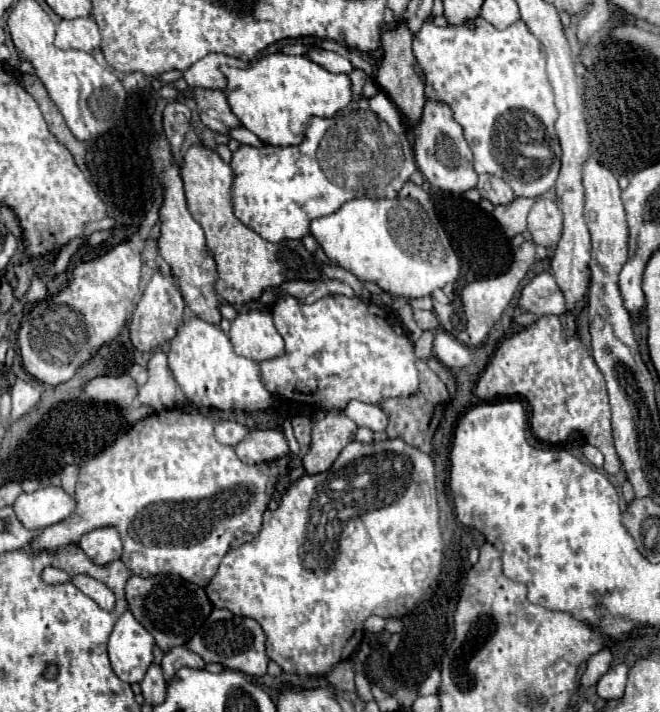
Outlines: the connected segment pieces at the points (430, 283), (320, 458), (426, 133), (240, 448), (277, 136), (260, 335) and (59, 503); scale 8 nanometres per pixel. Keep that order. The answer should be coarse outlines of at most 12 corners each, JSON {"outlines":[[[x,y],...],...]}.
{"outlines":[[[429,193],[311,221],[333,263],[393,297],[459,277]],[[339,411],[315,419],[307,475],[327,471],[357,425]],[[427,101],[415,161],[443,191],[477,185],[473,153],[447,105]],[[249,429],[235,445],[241,461],[261,463],[287,455],[279,429]],[[305,55],[221,69],[243,127],[299,145],[311,117],[353,101],[351,79]],[[241,309],[231,323],[237,355],[283,355],[271,313]],[[49,485],[21,493],[13,509],[41,531],[75,511],[75,497]]]}

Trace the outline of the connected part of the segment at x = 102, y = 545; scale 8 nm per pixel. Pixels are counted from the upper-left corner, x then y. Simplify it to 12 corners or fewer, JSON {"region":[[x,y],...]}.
{"region":[[111,527],[85,533],[79,547],[101,565],[123,553],[119,531]]}

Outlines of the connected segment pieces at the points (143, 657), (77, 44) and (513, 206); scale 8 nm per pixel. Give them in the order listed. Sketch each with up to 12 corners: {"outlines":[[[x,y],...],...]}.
{"outlines":[[[125,611],[107,641],[115,675],[139,683],[155,639]],[[61,19],[59,49],[97,51],[101,33],[95,19]],[[515,197],[495,207],[493,217],[513,239],[525,233],[535,199]]]}

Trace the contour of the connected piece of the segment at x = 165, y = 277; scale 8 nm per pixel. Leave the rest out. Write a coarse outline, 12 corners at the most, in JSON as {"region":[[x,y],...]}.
{"region":[[155,271],[131,319],[149,353],[177,333],[185,301],[175,275]]}

